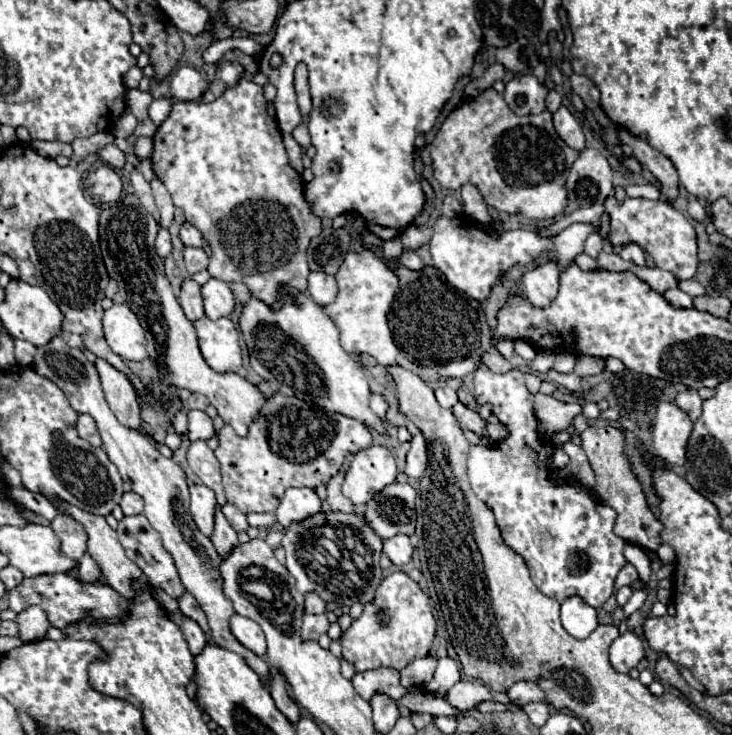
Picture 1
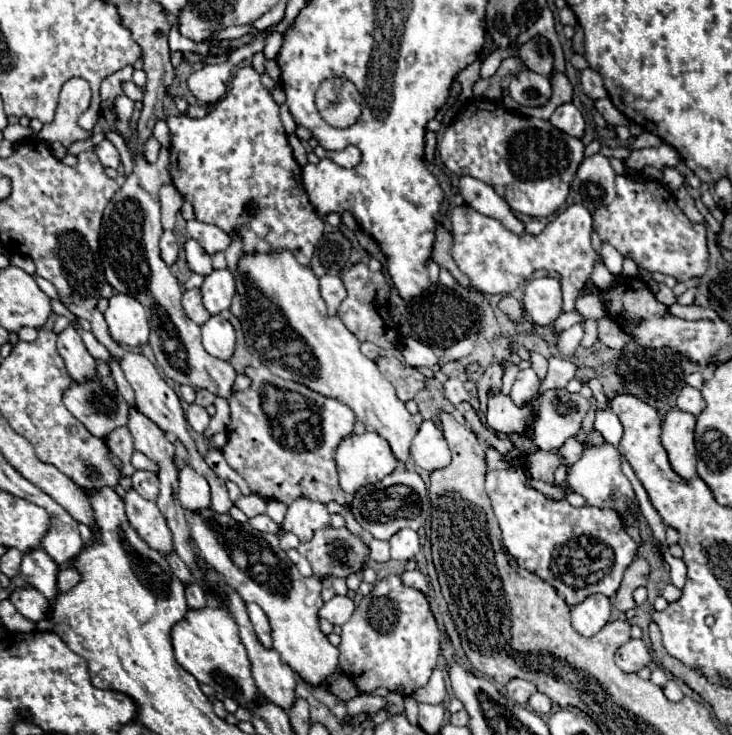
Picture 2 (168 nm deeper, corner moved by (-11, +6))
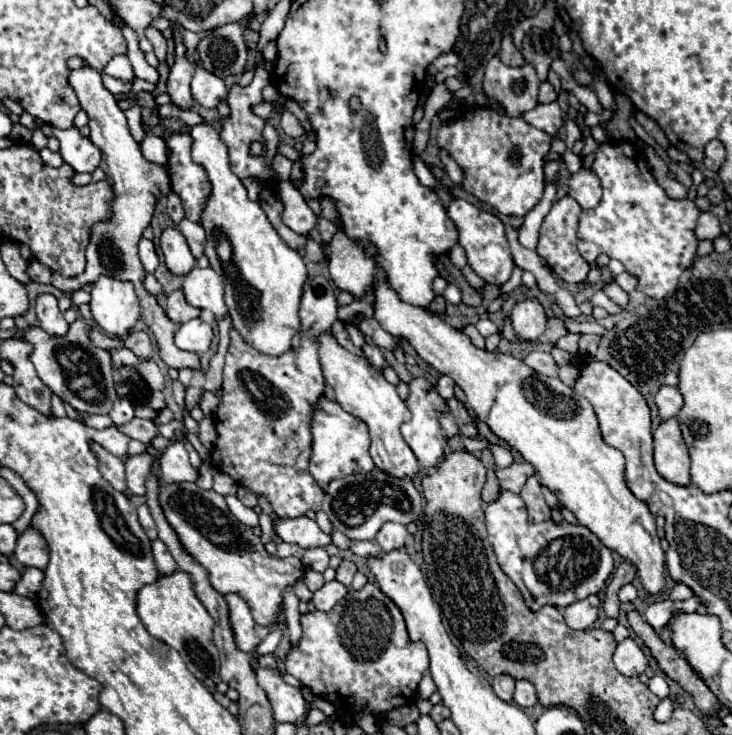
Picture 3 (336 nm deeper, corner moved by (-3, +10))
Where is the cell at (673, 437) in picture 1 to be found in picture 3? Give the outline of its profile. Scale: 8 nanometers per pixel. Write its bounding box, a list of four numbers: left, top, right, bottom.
[653,419,691,487]

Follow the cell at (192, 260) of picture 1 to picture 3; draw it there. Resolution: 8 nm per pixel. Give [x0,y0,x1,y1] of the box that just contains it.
[161,227,195,275]

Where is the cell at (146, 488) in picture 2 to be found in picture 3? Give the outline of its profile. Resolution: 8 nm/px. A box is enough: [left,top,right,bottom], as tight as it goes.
[125,451,153,495]

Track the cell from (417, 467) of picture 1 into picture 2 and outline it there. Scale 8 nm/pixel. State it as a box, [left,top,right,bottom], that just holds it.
[411,421,451,471]

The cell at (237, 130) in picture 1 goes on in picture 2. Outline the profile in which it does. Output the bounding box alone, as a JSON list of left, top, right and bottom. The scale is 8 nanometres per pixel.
[167,67,325,267]

